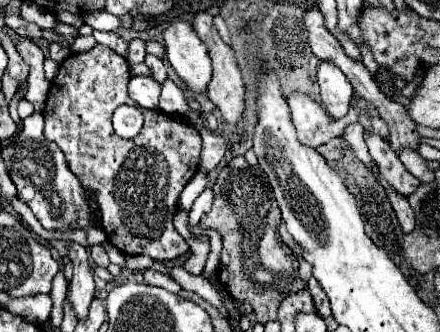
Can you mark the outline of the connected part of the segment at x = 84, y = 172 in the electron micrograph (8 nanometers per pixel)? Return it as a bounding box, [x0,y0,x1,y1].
[43,44,203,260]

